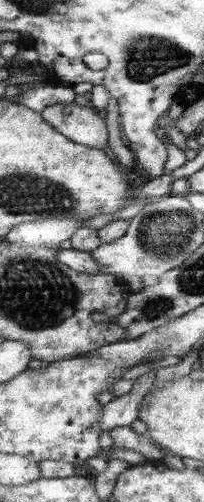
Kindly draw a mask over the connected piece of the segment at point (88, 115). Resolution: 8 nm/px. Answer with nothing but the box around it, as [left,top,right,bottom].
[42,103,108,150]

